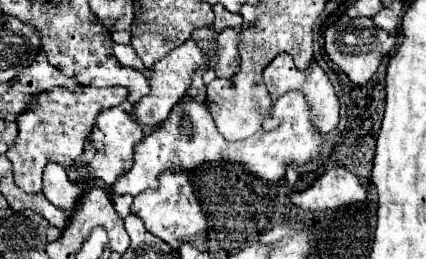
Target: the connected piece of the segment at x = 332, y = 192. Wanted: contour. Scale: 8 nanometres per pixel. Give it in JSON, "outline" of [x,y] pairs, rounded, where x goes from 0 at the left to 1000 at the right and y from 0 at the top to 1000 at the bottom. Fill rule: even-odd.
{"outline":[[[772,653],[702,745],[678,745],[678,776],[716,815],[768,815],[829,792],[857,768],[857,730],[815,653]]]}

